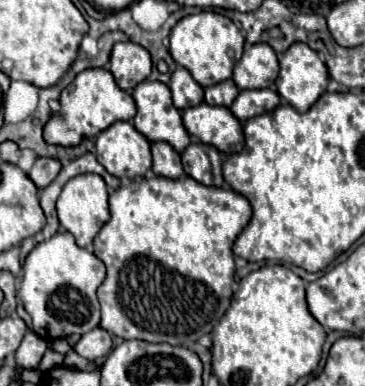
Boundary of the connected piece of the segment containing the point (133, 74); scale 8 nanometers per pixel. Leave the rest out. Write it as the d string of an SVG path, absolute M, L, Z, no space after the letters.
M117 42L111 52L111 72L119 88L133 92L151 74L151 54L135 42Z

